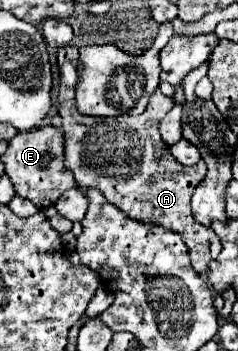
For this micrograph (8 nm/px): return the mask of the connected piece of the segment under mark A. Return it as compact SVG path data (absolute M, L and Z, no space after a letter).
M63 46L59 48L59 96L57 96L57 112L63 122L63 134L65 134L65 166L75 174L77 186L81 188L97 188L103 192L103 196L117 208L121 208L129 218L135 218L143 224L155 224L163 226L165 230L179 232L185 240L191 256L191 264L199 276L209 274L209 238L213 236L213 230L207 226L201 226L193 214L191 214L191 194L193 186L201 182L205 176L205 162L197 162L193 166L179 164L171 152L167 150L167 144L161 140L159 134L159 122L161 118L175 106L173 98L167 98L159 88L153 92L153 98L149 100L149 106L145 114L141 116L121 116L121 118L99 118L99 116L85 116L75 106L75 86L77 86L77 62L79 52L77 46Z

